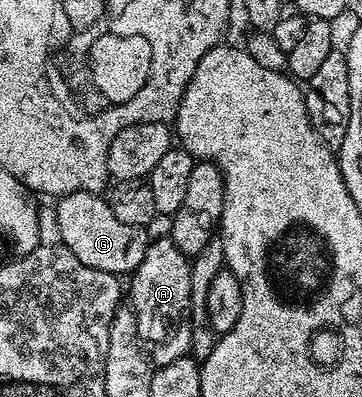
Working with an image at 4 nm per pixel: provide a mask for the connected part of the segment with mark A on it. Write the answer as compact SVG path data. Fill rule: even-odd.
M168 235L151 240L140 267L129 278L130 285L128 281L128 305L136 317L150 319L150 323L158 317L182 317L182 333L190 330L190 262Z

